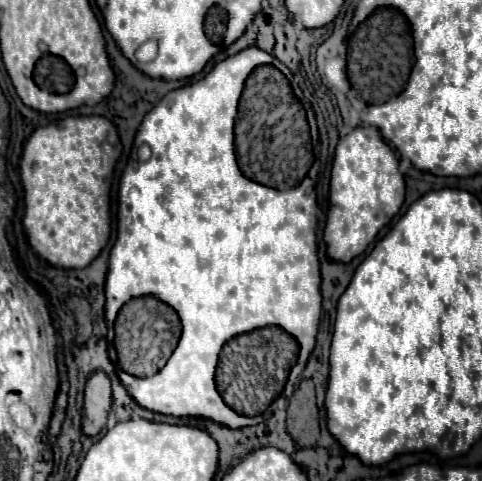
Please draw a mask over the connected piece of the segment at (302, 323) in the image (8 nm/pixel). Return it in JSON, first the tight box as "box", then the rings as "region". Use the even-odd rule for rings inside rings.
{"box":[104,48,322,430],"region":[[[246,48],[240,54],[218,62],[212,72],[208,72],[200,82],[191,82],[168,92],[144,116],[136,134],[136,142],[148,144],[152,156],[148,162],[138,164],[138,168],[124,170],[120,178],[118,236],[110,250],[104,282],[104,320],[108,328],[112,328],[114,324],[118,366],[124,372],[132,374],[118,374],[132,400],[150,412],[176,418],[208,418],[232,430],[259,424],[264,418],[261,415],[238,416],[236,412],[230,412],[230,408],[226,408],[226,404],[222,404],[222,398],[218,396],[214,384],[214,368],[218,362],[218,352],[222,350],[226,340],[242,332],[252,332],[254,328],[264,328],[266,324],[284,328],[300,346],[298,360],[287,379],[293,381],[287,384],[287,389],[295,389],[314,348],[322,314],[320,262],[316,256],[318,246],[314,190],[302,184],[298,188],[280,192],[256,184],[242,176],[234,156],[234,118],[238,112],[238,100],[248,74],[256,66],[264,64],[278,62],[274,56],[262,52],[260,48]]]}

